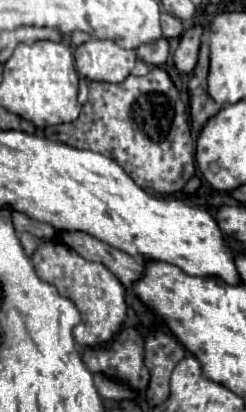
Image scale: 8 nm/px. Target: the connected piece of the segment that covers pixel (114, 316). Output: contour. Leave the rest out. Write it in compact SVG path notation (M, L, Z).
M42 240L32 256L32 264L40 280L54 284L60 296L70 298L76 304L82 316L82 324L74 328L74 338L80 346L104 344L120 332L126 320L126 310L128 310L126 288L104 264L84 260L72 248L56 240Z

